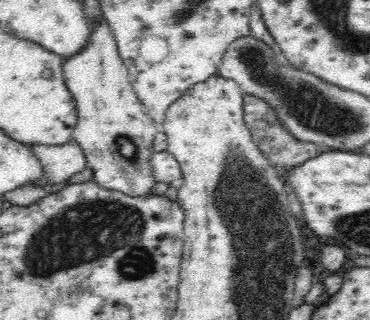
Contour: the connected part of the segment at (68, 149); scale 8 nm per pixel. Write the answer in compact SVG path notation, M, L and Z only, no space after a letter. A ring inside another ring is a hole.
M71 141L60 146L32 145L31 149L44 167L42 179L34 183L33 186L43 186L49 183L49 186L64 187L66 183L89 180L86 165L84 167L78 165L78 159L85 161L85 157L77 143ZM74 171L76 171L76 175L72 175ZM78 171L84 171L84 173L78 173ZM58 183L62 183L63 186Z

